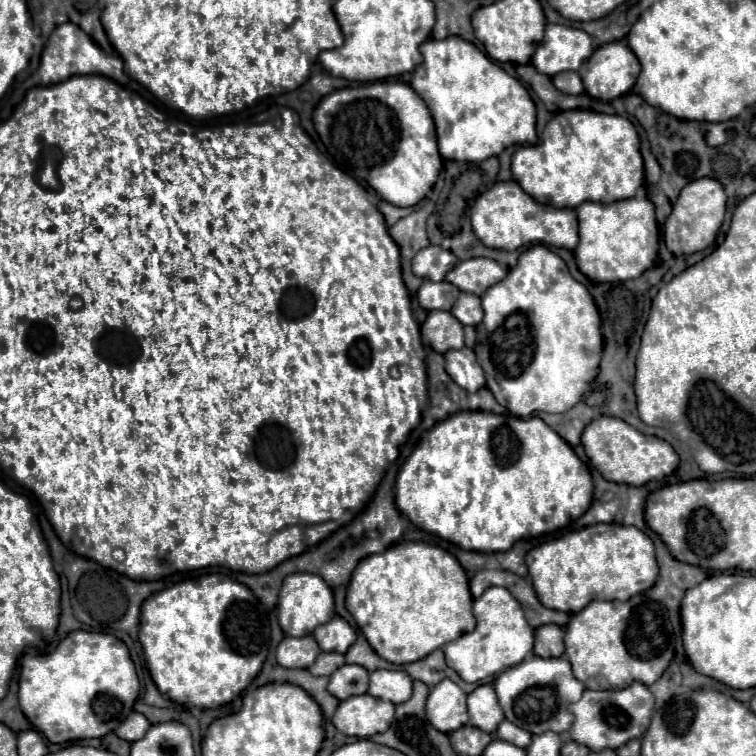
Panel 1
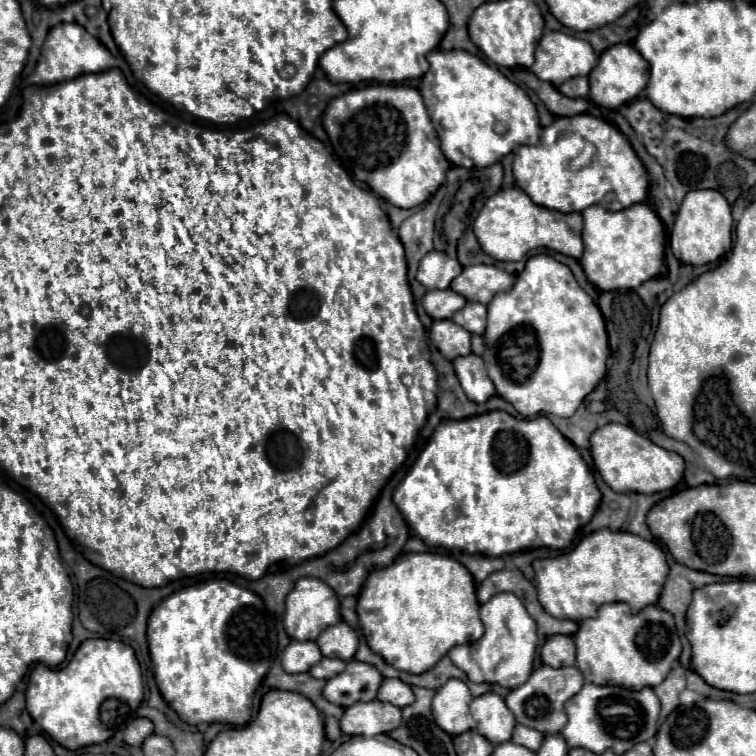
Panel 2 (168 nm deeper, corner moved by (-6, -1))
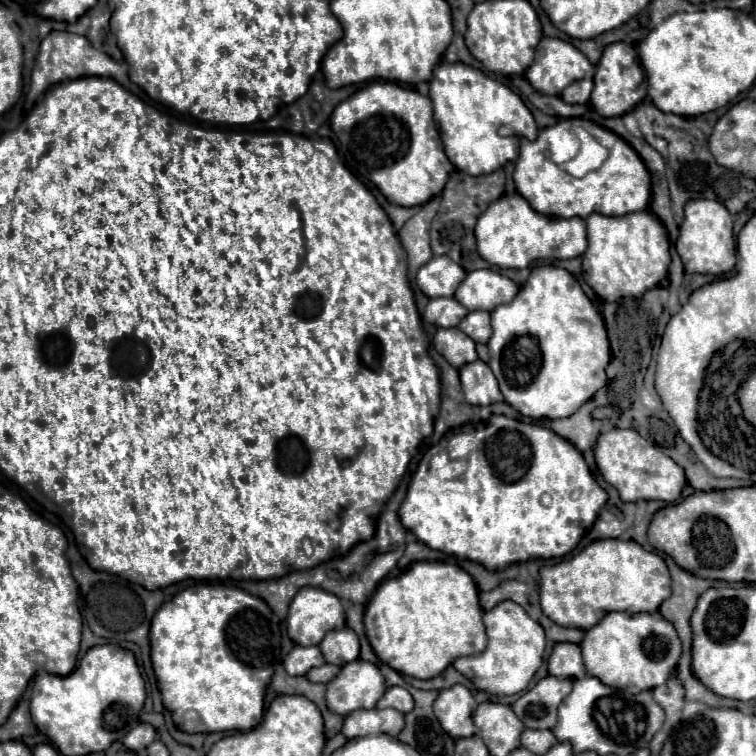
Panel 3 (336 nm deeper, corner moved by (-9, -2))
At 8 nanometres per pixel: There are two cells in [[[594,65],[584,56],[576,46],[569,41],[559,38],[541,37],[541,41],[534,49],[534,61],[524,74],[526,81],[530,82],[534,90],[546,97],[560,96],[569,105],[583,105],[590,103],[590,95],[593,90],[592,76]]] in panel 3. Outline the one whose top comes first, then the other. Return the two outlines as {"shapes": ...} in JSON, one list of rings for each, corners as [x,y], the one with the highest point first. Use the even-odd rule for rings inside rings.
{"shapes":[[[[541,37],[541,41],[534,49],[533,64],[524,74],[524,78],[530,82],[534,90],[537,90],[537,93],[545,94],[546,97],[557,97],[573,82],[589,76],[593,69],[594,65],[592,65],[590,60],[569,41],[565,42],[559,38]]],[[[591,75],[583,77],[583,79],[567,86],[563,93],[561,93],[560,98],[569,105],[589,104],[593,86],[594,83]]]]}

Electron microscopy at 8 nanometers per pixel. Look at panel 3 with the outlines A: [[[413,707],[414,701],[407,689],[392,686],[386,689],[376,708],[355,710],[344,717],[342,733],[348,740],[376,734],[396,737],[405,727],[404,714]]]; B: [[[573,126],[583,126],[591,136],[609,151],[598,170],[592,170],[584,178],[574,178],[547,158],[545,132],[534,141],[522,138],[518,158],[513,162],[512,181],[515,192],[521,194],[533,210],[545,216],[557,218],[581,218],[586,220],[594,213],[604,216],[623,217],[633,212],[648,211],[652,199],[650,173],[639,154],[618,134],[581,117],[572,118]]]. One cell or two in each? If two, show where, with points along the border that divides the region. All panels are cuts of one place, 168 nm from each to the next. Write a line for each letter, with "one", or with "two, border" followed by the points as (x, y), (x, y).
A: two, border (376, 707), (379, 709), (393, 707), (403, 714)
B: one

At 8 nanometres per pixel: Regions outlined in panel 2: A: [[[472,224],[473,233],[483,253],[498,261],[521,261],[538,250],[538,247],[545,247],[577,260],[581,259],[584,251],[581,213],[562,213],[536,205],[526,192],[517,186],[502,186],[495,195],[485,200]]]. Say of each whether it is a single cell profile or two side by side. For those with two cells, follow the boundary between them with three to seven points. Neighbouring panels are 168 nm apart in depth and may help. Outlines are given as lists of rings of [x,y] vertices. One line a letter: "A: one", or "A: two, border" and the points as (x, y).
A: one

